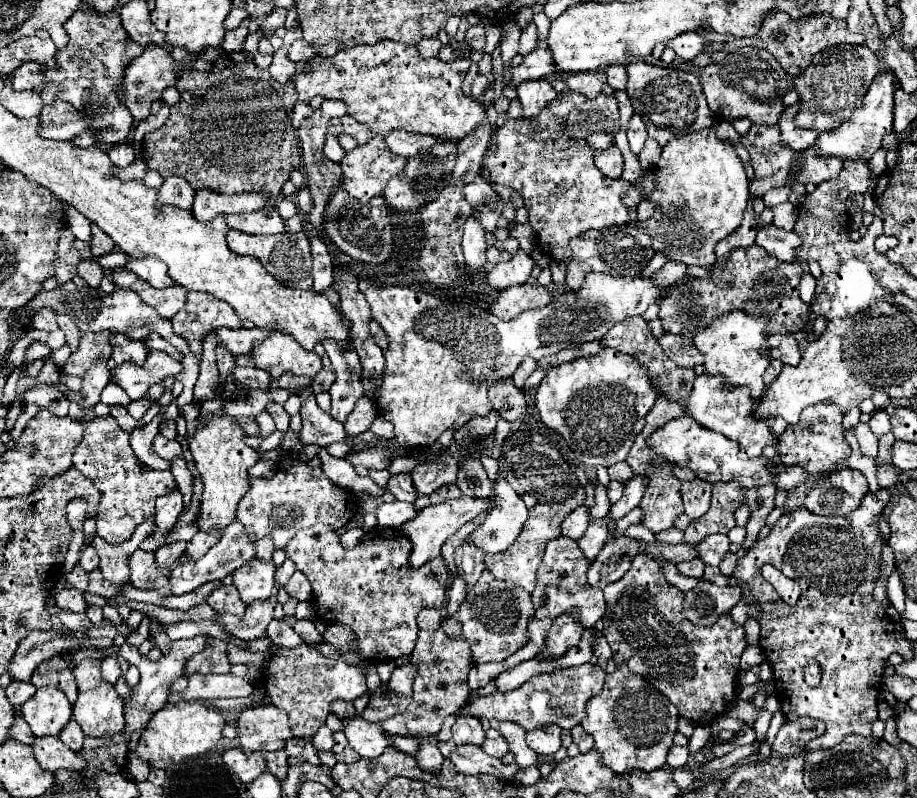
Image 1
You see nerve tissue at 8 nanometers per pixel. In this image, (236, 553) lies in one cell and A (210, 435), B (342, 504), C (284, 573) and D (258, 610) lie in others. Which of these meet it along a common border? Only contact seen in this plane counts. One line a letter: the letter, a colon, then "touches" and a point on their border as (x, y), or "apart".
A: touches (225, 527)
B: touches (245, 530)
C: apart
D: apart

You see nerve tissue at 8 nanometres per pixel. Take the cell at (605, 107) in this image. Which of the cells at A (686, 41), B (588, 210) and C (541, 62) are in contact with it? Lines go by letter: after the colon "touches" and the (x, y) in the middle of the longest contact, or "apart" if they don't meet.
A: apart
B: touches (573, 137)
C: apart

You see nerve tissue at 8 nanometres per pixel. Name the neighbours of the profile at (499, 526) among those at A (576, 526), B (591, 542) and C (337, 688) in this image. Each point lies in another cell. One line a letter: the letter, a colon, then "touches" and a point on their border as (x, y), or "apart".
A: apart
B: apart
C: apart

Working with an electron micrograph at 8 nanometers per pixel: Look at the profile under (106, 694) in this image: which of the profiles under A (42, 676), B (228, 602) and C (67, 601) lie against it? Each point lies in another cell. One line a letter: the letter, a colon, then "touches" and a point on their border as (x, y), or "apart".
A: touches (76, 685)
B: apart
C: apart

